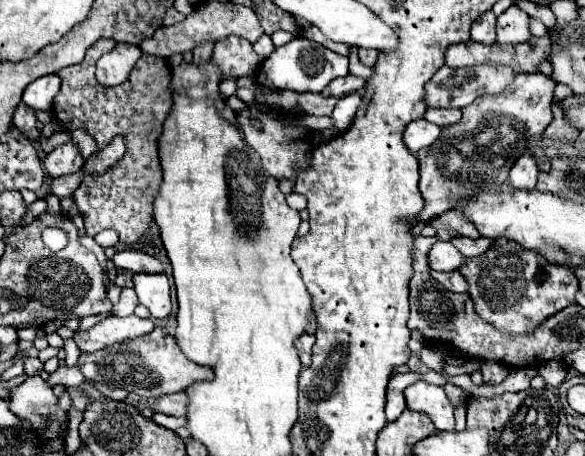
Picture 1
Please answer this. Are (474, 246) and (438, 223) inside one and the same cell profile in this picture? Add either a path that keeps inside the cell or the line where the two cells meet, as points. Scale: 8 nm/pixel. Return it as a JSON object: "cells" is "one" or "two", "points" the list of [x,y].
{"cells":"two","points":[[451,241],[454,237],[457,237],[458,235],[466,236],[469,238],[478,238],[480,235]]}

